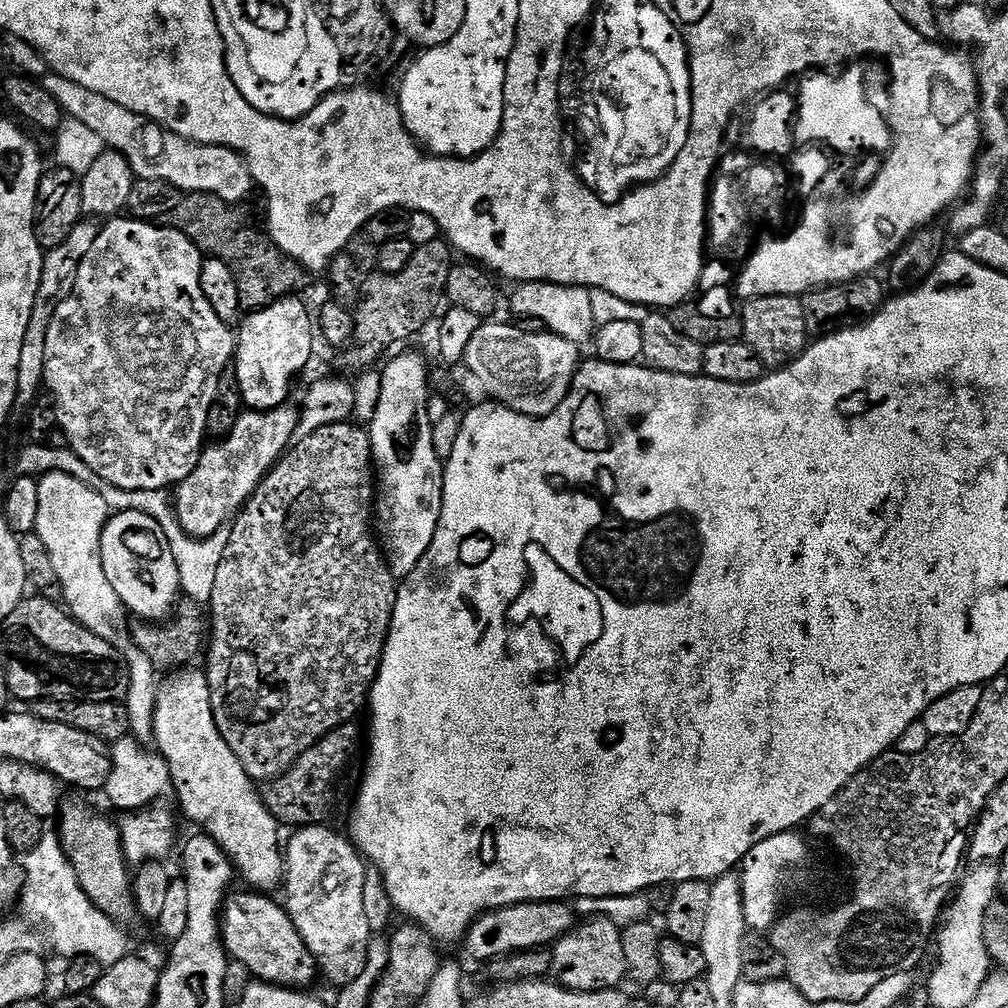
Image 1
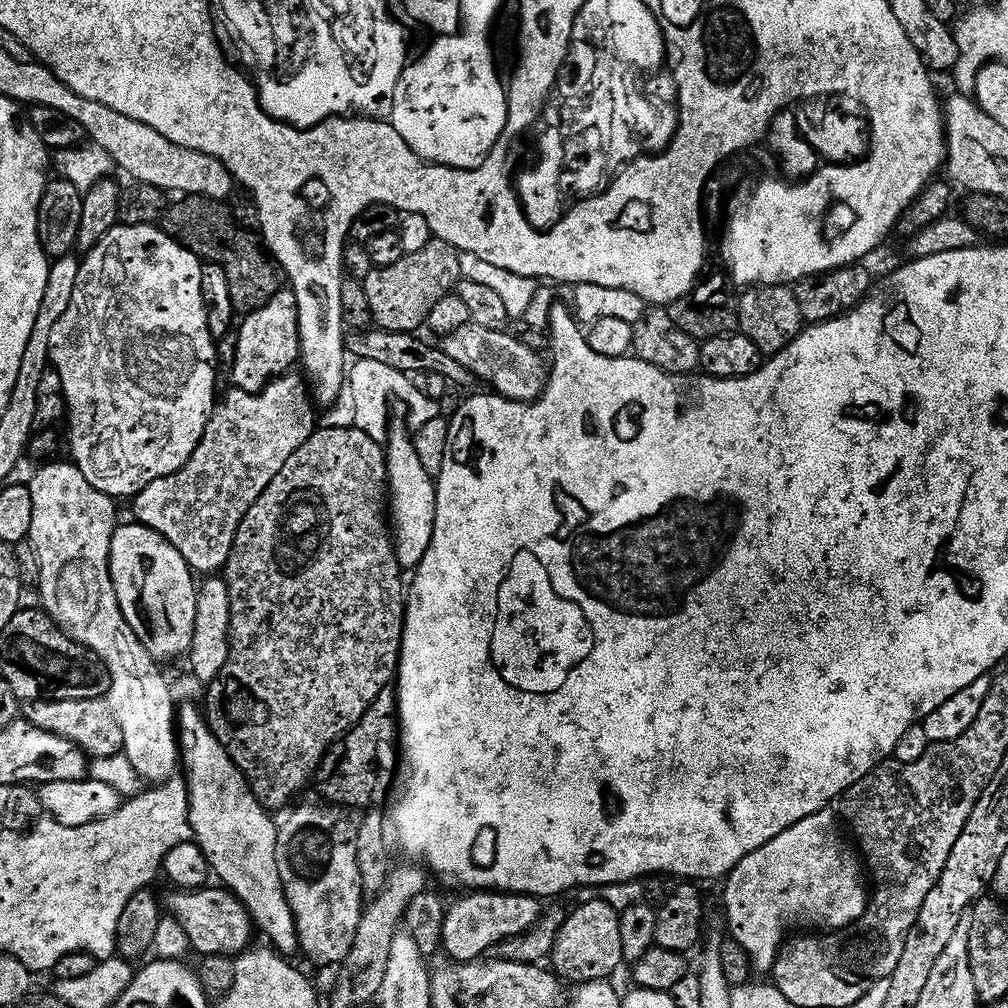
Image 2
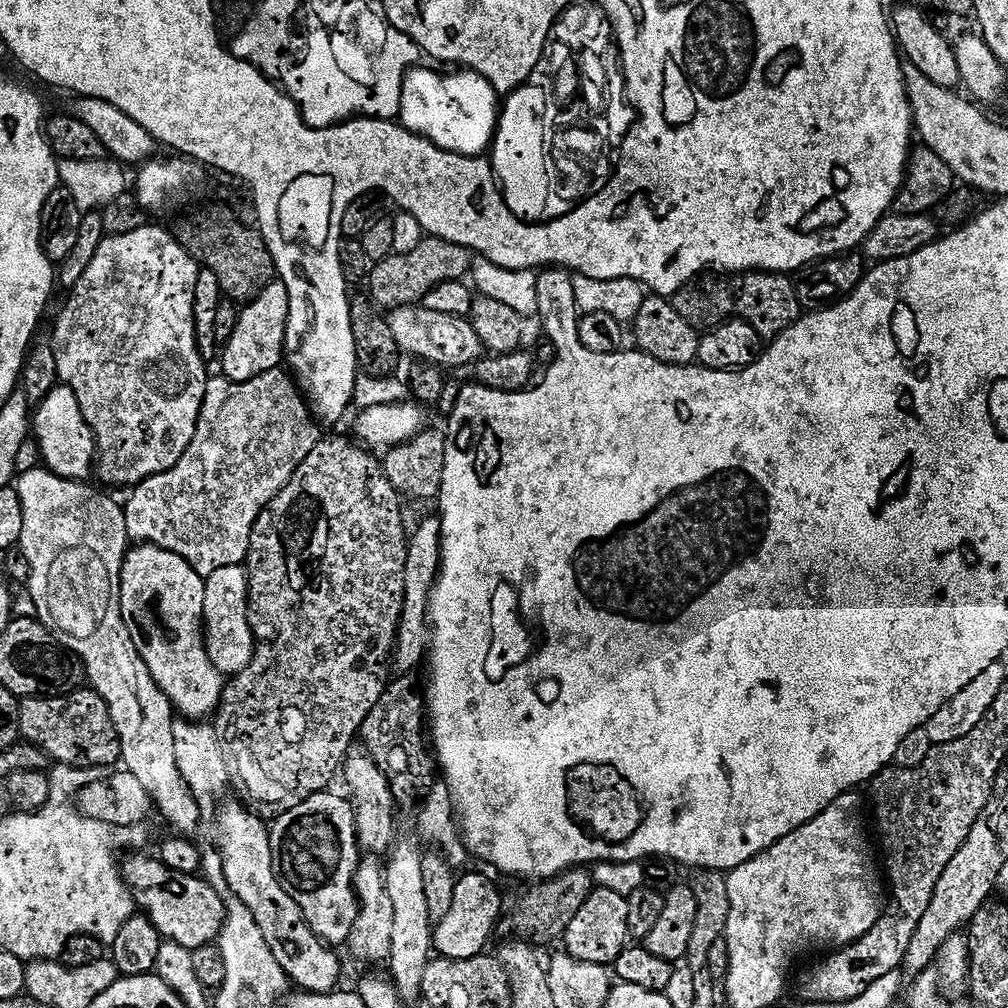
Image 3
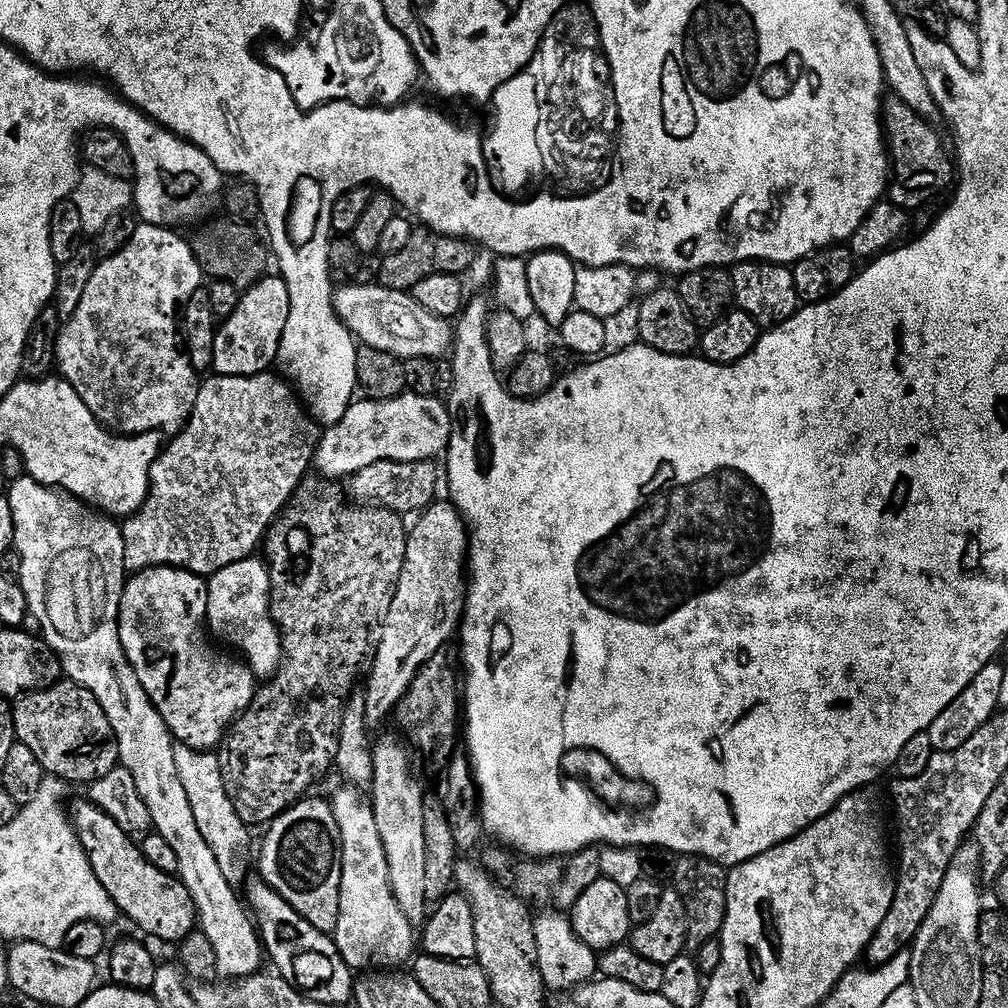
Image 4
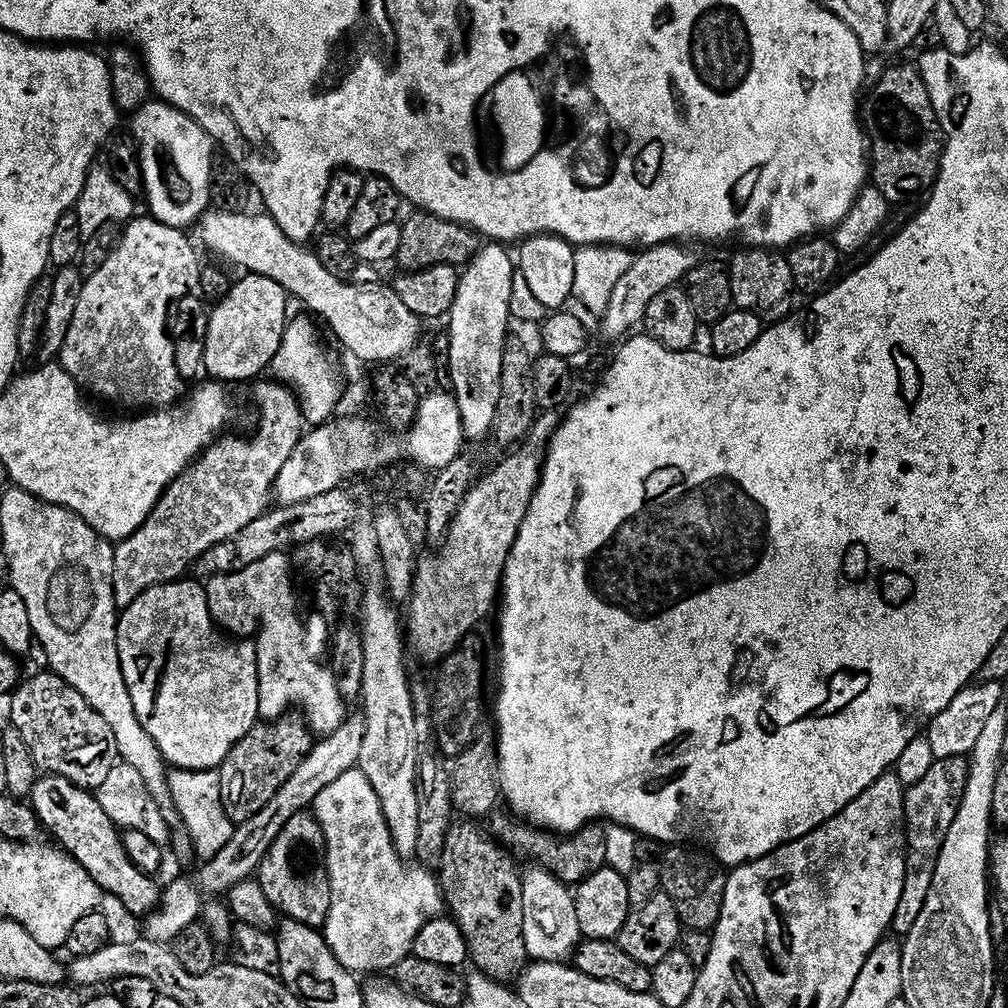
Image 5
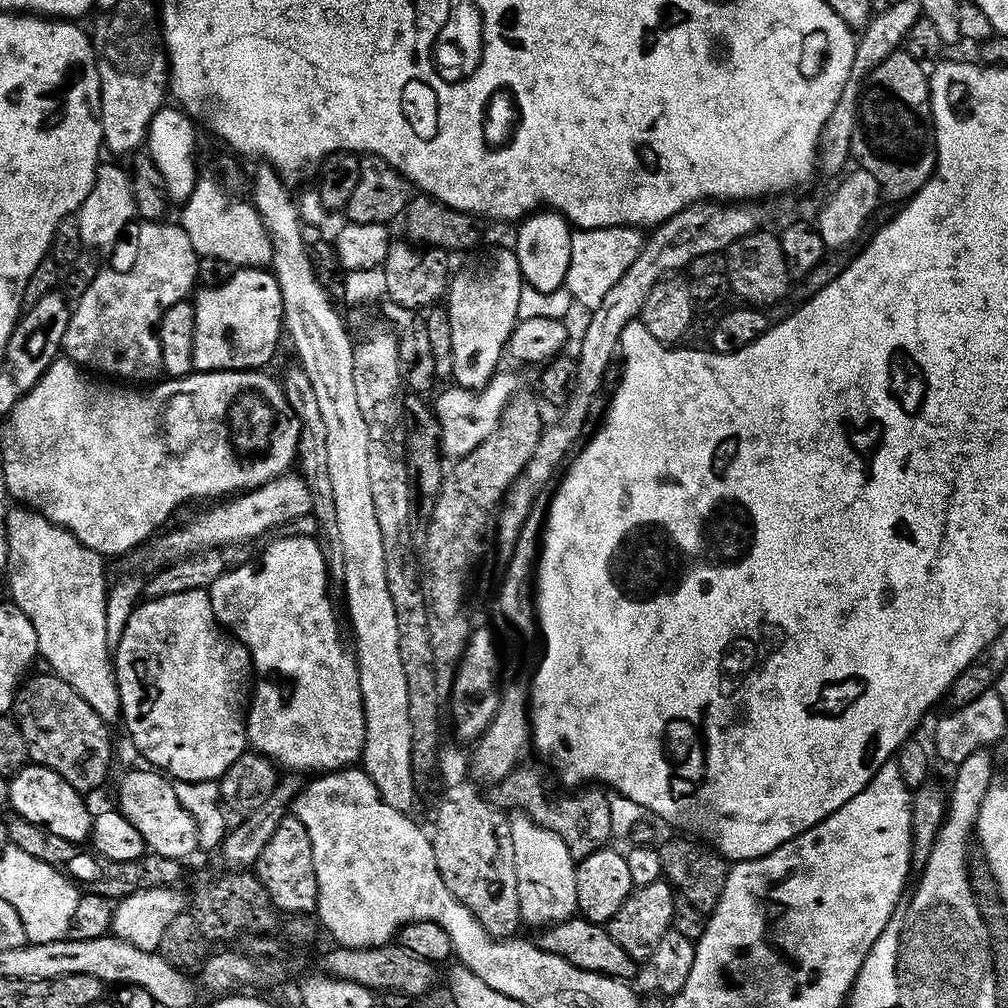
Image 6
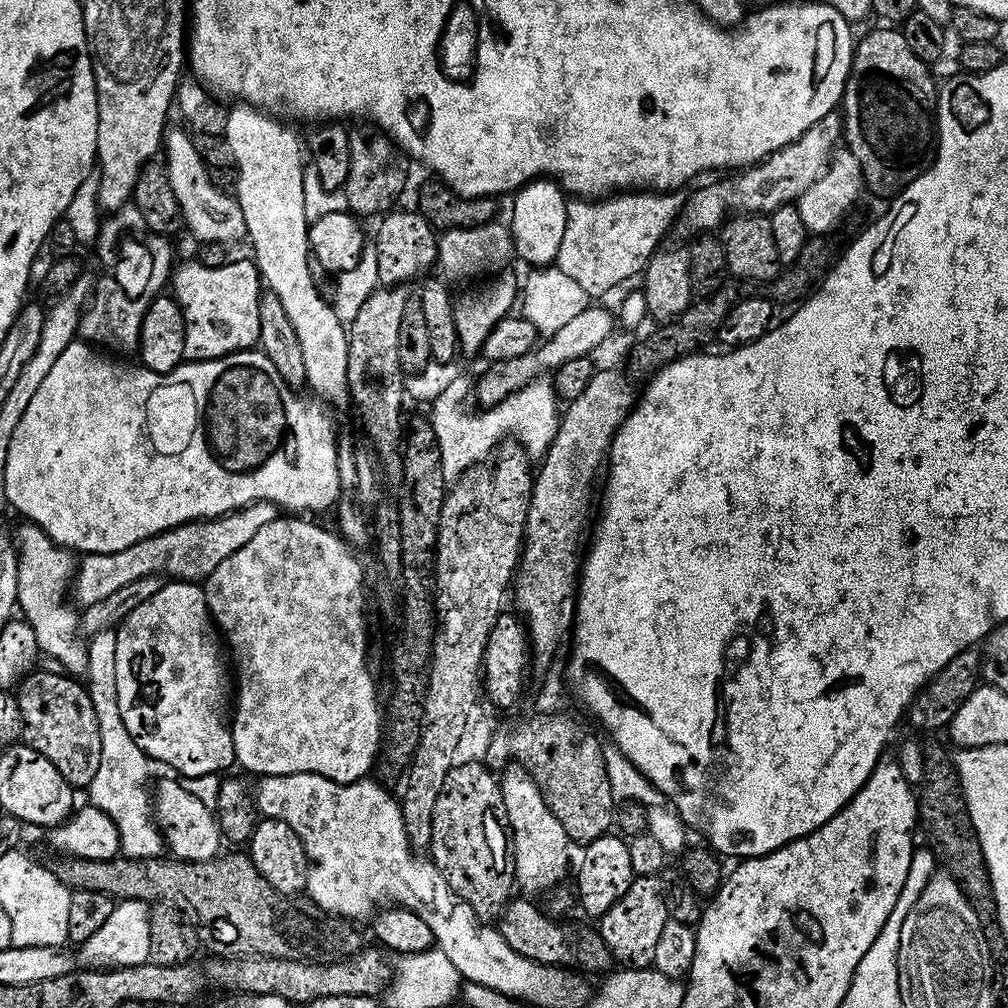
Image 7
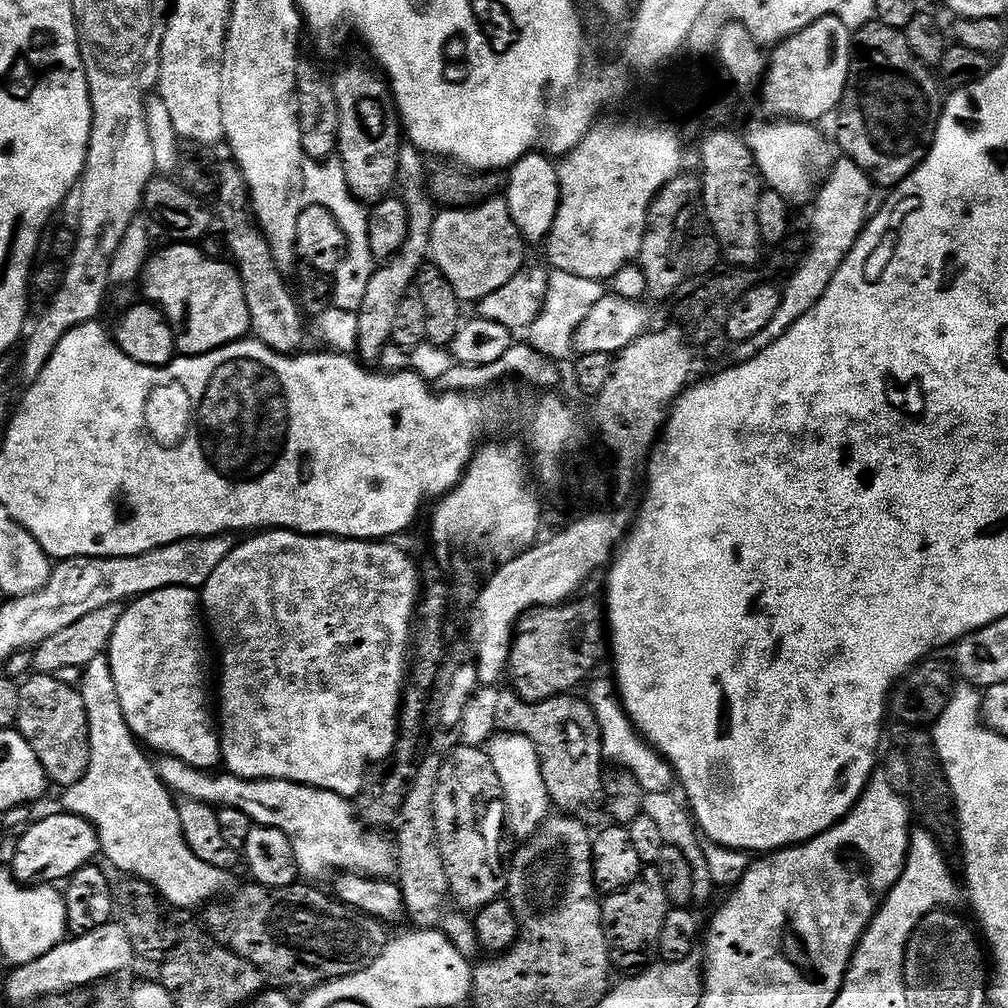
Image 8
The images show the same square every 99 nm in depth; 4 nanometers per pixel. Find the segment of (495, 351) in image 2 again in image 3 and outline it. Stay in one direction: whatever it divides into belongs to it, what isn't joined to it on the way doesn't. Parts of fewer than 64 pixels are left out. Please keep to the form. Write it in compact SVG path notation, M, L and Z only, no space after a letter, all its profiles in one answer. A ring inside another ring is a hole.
M414 304L391 309L386 319L401 353L408 355L409 352L416 356L412 358L417 361L438 364L444 370L455 370L467 364L475 364L485 355L484 343L478 334L474 334L471 319L454 314L438 314Z

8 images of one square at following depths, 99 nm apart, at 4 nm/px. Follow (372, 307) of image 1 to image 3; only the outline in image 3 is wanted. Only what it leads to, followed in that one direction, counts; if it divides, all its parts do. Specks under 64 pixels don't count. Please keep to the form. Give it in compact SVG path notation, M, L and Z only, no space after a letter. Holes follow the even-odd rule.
M428 236L410 254L393 252L384 260L375 261L372 272L367 276L366 288L369 288L371 299L384 310L419 305L434 286L451 280L464 280L472 271L473 257L473 252L466 246Z

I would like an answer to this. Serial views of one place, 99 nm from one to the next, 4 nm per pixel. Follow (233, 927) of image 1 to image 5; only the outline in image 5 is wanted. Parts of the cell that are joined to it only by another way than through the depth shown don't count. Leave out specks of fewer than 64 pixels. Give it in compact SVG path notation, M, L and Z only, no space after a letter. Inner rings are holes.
M44 774L36 781L30 803L41 825L47 831L49 828L57 836L55 839L58 841L59 847L71 854L88 871L90 878L94 878L94 882L100 887L101 893L108 895L109 892L114 899L120 900L121 906L126 911L133 912L136 916L141 915L140 917L153 911L159 905L162 895L161 885L156 885L152 881L155 879L151 875L138 870L138 866L134 866L134 862L130 862L130 854L126 854L124 849L121 829L117 828L114 822L110 822L110 818L106 818L106 810L102 810L102 806L89 789L75 788L66 778Z

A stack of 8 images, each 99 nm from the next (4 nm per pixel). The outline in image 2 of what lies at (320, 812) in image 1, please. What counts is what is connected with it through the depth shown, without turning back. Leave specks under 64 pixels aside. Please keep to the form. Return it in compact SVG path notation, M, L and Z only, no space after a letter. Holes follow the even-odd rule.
M391 687L382 690L382 694L378 694L378 698L370 706L370 710L366 710L366 714L362 714L362 718L348 733L331 748L328 753L320 761L320 769L317 770L314 777L314 788L320 791L321 801L327 802L329 805L335 806L341 810L349 810L348 808L362 808L368 810L373 807L372 799L376 796L380 784L384 788L388 788L398 776L398 745L400 742L400 722L398 719L398 696Z

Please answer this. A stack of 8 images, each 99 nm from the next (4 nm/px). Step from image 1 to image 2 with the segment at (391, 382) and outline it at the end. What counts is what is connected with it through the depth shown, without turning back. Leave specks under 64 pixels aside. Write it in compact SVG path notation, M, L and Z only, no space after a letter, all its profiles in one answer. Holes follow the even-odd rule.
M403 417L396 418L389 423L388 439L385 445L390 532L400 567L410 572L421 564L433 538L434 518L437 512L436 485L433 477L422 466L407 421Z

